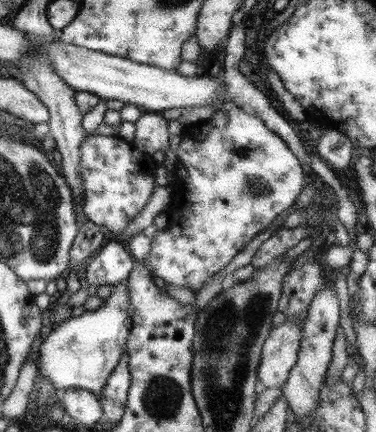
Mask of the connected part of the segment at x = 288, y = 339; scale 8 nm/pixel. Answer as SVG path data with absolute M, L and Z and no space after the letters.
M291 319L272 327L269 338L264 342L257 368L260 390L281 387L287 382L289 371L298 359L301 339L301 329Z

